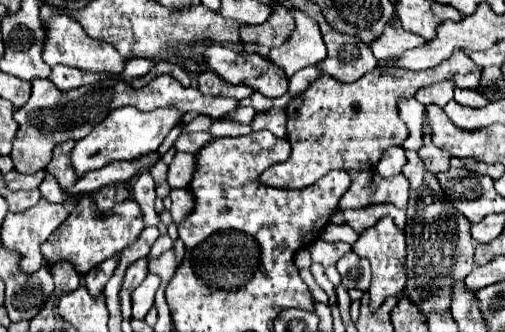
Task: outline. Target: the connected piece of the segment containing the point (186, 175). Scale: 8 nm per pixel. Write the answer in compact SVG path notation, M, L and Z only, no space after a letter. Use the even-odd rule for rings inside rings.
M177 153L171 163L171 173L169 173L167 183L173 189L187 189L195 171L197 171L197 155L195 153Z

